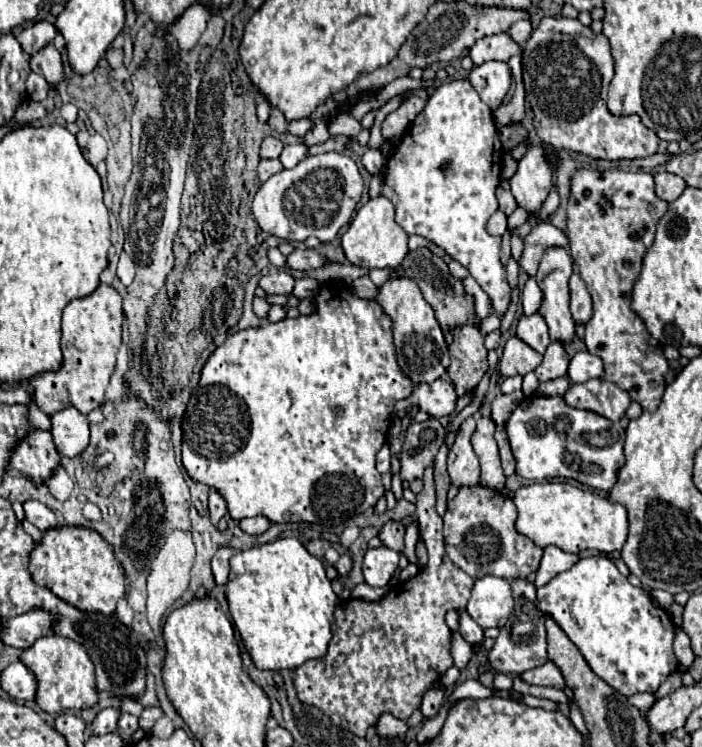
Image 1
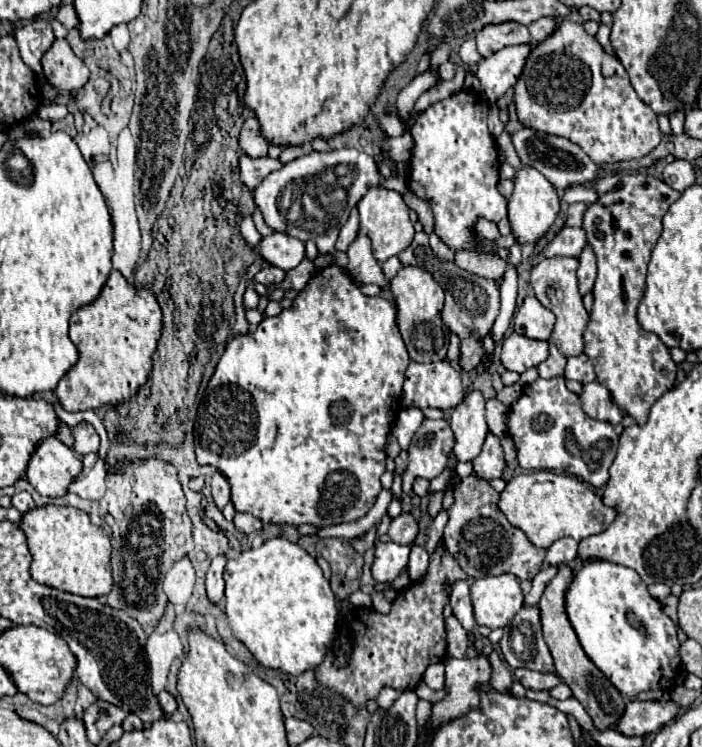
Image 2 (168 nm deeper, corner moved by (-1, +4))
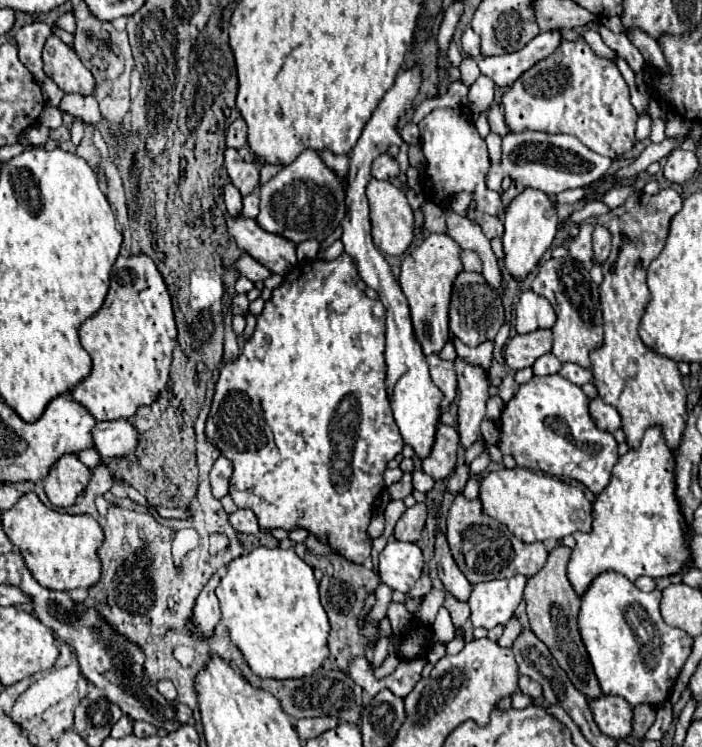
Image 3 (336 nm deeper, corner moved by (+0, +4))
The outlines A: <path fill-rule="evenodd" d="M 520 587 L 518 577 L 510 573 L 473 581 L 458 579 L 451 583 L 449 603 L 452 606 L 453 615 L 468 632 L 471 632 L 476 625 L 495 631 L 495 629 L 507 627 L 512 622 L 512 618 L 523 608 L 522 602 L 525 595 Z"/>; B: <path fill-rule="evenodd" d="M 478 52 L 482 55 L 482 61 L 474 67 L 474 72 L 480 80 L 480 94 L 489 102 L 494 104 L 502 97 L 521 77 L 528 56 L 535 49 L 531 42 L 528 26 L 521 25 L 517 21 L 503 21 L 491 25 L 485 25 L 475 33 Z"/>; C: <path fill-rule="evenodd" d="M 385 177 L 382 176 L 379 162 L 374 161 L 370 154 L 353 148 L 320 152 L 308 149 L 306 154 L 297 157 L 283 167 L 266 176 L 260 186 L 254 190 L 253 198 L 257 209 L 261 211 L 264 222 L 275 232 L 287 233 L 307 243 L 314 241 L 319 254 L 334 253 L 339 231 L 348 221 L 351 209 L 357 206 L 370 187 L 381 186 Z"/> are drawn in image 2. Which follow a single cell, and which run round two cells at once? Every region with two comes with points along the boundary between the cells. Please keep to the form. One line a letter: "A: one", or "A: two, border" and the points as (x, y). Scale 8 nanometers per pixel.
A: two, border (471, 581), (468, 589), (474, 619), (477, 624)
B: two, border (531, 42), (504, 46), (482, 58)
C: one

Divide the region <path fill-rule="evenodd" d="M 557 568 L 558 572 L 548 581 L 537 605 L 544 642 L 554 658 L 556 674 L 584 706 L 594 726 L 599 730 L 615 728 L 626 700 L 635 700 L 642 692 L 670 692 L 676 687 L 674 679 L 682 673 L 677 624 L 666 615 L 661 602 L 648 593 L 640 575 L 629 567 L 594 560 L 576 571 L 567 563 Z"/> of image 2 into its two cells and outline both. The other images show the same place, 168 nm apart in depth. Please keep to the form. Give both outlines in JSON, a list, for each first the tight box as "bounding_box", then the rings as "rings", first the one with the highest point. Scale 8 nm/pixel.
[{"bounding_box":[565,561,682,700],"rings":[[[610,561],[588,562],[576,570],[565,604],[566,614],[586,655],[626,700],[635,700],[642,692],[670,692],[676,687],[674,679],[682,673],[677,624],[666,615],[661,602],[648,593],[647,584],[636,571]]]},{"bounding_box":[537,563,626,730],"rings":[[[567,563],[557,565],[557,568],[558,572],[548,581],[537,605],[544,642],[548,644],[552,658],[554,658],[556,674],[558,674],[561,682],[568,685],[572,690],[572,696],[584,706],[584,709],[594,721],[594,726],[599,730],[615,728],[625,709],[626,698],[592,663],[584,648],[580,645],[578,636],[572,628],[568,614],[566,614],[565,604],[566,592],[568,592],[576,571],[568,567]]]}]

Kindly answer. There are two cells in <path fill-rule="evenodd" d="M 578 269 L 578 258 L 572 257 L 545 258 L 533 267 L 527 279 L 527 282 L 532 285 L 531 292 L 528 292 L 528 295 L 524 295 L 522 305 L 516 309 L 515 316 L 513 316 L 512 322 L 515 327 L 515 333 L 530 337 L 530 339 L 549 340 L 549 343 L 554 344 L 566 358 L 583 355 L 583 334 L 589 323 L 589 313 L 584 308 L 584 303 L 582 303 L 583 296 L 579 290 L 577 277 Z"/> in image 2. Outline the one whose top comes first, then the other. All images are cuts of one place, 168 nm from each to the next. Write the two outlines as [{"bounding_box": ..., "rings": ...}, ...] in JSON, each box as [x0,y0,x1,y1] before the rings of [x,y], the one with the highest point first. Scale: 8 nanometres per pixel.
[{"bounding_box":[527,258,589,358],"rings":[[[545,258],[533,267],[527,279],[527,282],[532,285],[532,289],[530,289],[532,294],[555,315],[555,324],[549,337],[549,343],[554,344],[566,358],[583,355],[583,334],[589,323],[589,313],[584,308],[584,303],[582,303],[583,296],[579,290],[578,269],[578,258]]]},{"bounding_box":[512,292,555,340],"rings":[[[528,292],[528,295],[524,295],[522,305],[516,309],[512,322],[518,335],[549,340],[555,324],[555,315],[540,303],[532,292]]]}]

